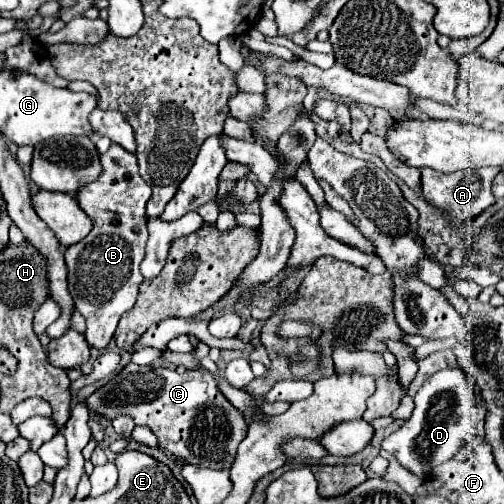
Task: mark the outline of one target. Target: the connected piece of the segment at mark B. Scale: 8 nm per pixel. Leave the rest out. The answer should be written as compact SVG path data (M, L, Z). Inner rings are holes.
M112 144L112 148L100 156L104 172L92 184L78 190L76 198L80 208L92 218L94 228L78 244L70 246L64 254L68 266L68 290L76 310L86 318L86 340L90 348L104 352L110 344L120 316L130 310L142 284L140 262L144 258L144 246L148 240L146 230L146 202L150 188L138 174L136 156Z

